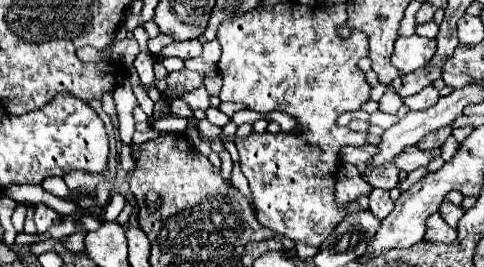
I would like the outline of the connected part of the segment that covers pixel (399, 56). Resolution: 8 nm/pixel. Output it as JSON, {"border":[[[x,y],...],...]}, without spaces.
{"border":[[[414,34],[396,40],[390,62],[394,68],[398,68],[400,76],[406,76],[418,68],[424,68],[428,60],[432,60],[434,52],[436,52],[436,40],[420,38]]]}

